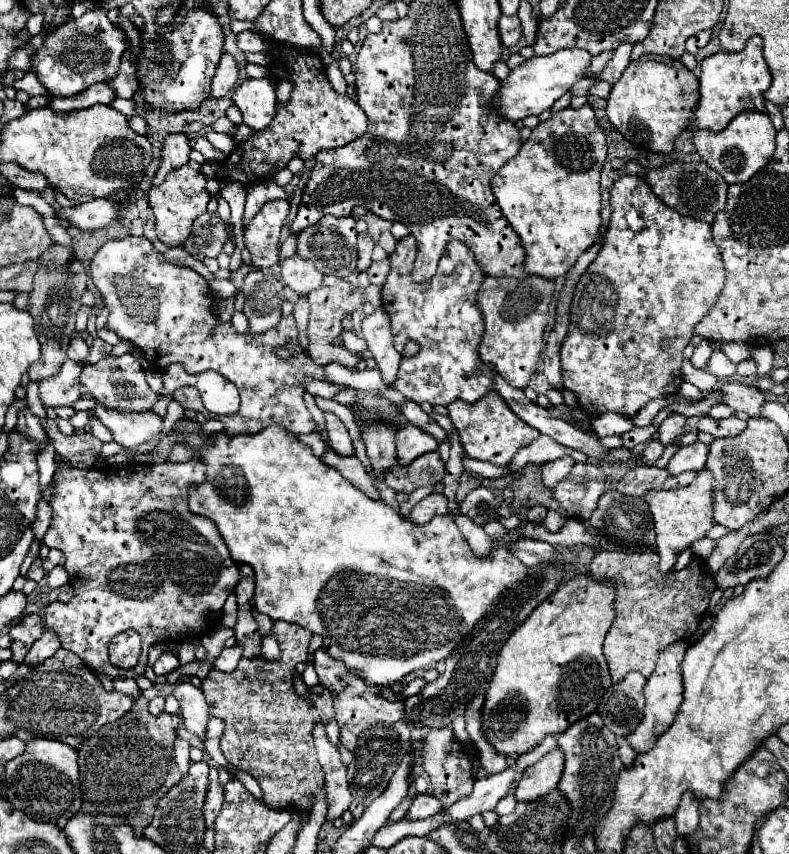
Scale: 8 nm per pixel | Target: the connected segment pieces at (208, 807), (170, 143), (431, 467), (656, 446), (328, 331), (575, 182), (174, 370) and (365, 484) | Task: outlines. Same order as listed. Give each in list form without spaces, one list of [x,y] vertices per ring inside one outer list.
[[[212,767],[210,769],[210,791],[208,791],[208,797],[206,797],[206,805],[204,805],[204,819],[206,819],[206,825],[210,827],[214,823],[214,819],[218,817],[220,809],[222,809],[222,803],[224,803],[224,785],[220,785],[218,781],[218,771]]]
[[[182,133],[166,135],[162,141],[162,161],[160,161],[160,167],[152,179],[152,185],[160,185],[170,169],[176,169],[178,165],[186,165],[188,155],[190,155],[188,137],[184,137]]]
[[[438,451],[426,453],[418,457],[418,461],[412,461],[406,469],[400,465],[394,467],[394,473],[386,477],[386,485],[394,489],[396,493],[412,493],[418,487],[440,483],[444,477],[444,463],[438,455]]]
[[[652,439],[652,441],[648,441],[648,445],[646,445],[646,449],[644,449],[644,453],[642,453],[642,459],[644,459],[644,465],[654,465],[656,463],[656,459],[662,455],[662,451],[664,451],[664,447],[660,445],[660,441],[658,439]]]
[[[328,275],[322,279],[322,285],[308,295],[310,299],[310,319],[308,319],[308,355],[316,365],[328,365],[328,363],[340,363],[346,369],[358,369],[360,355],[352,353],[344,347],[344,343],[336,343],[344,331],[342,319],[348,313],[354,313],[364,303],[364,291],[360,287],[348,287],[348,297],[344,297],[344,281],[336,281],[334,275]]]
[[[582,105],[580,109],[566,107],[552,113],[548,121],[542,121],[520,147],[520,151],[504,163],[492,179],[492,191],[498,199],[498,205],[520,235],[526,249],[526,271],[532,275],[542,275],[546,279],[562,277],[576,259],[598,241],[600,229],[600,169],[606,161],[606,135],[600,129],[594,109]]]
[[[172,365],[172,367],[162,375],[162,381],[164,381],[164,389],[162,389],[160,397],[168,397],[168,395],[172,395],[178,387],[190,385],[190,375],[188,375],[180,365]]]
[[[328,449],[322,459],[328,459],[328,461],[334,465],[334,469],[338,469],[338,471],[340,471],[350,483],[354,483],[362,493],[366,493],[368,497],[372,497],[372,499],[376,499],[376,501],[382,499],[360,459],[342,459],[342,457],[338,457],[332,449]]]

